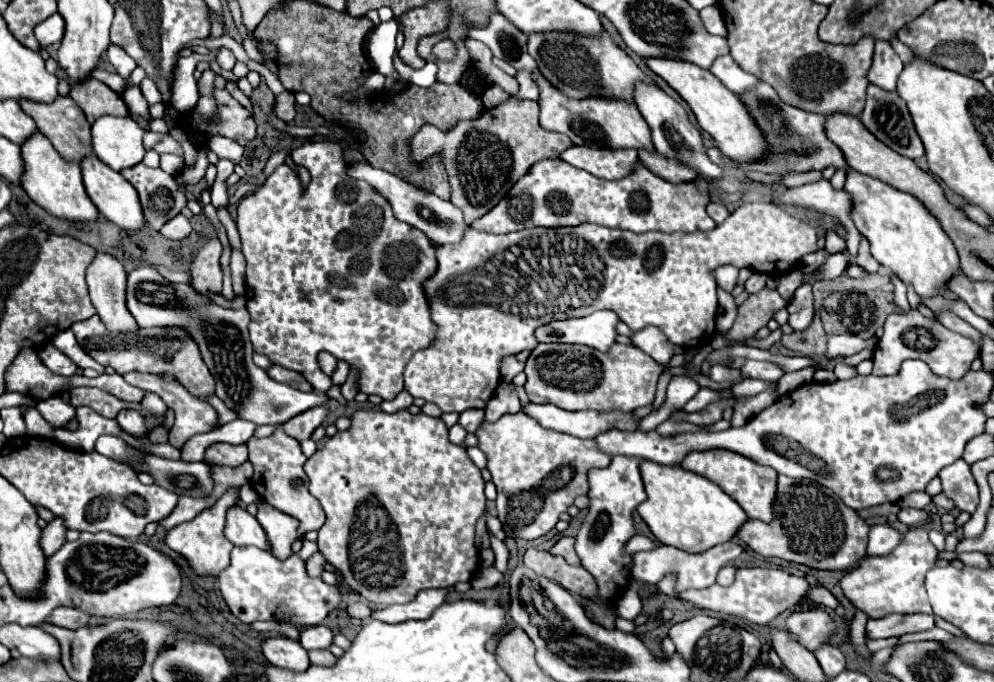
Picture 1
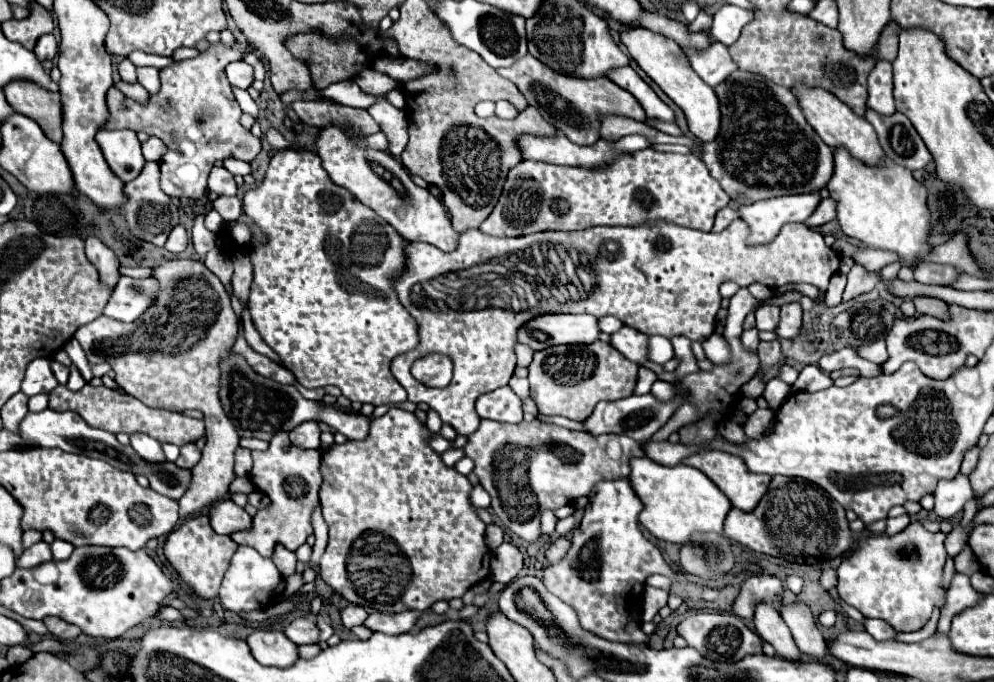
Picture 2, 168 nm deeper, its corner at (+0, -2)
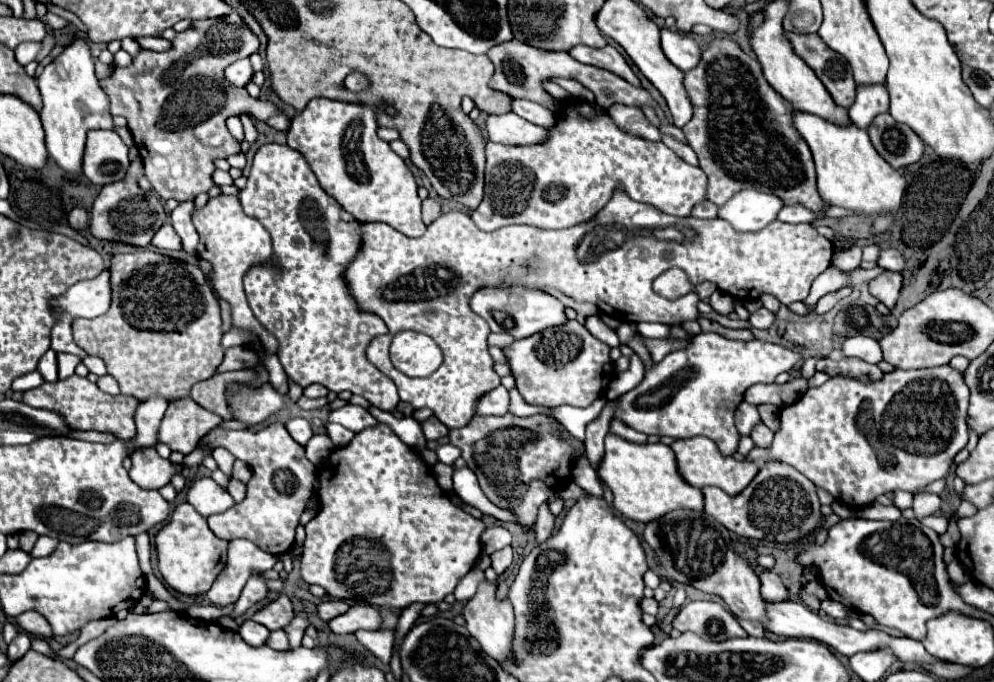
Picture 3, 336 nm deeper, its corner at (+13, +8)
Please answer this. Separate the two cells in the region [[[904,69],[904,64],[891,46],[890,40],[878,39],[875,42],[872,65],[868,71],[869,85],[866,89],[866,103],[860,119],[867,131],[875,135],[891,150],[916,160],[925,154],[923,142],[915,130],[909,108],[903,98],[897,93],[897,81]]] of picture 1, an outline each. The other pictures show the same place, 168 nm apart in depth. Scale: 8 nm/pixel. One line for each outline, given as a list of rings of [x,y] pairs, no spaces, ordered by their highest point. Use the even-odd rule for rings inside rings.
[[[876,40],[868,81],[886,91],[896,90],[903,69],[904,64],[891,46],[890,40]]]
[[[869,82],[866,89],[865,107],[858,118],[863,122],[865,129],[875,135],[876,139],[900,155],[916,160],[925,154],[923,142],[915,130],[909,108],[903,98],[900,98],[897,90],[886,91]]]

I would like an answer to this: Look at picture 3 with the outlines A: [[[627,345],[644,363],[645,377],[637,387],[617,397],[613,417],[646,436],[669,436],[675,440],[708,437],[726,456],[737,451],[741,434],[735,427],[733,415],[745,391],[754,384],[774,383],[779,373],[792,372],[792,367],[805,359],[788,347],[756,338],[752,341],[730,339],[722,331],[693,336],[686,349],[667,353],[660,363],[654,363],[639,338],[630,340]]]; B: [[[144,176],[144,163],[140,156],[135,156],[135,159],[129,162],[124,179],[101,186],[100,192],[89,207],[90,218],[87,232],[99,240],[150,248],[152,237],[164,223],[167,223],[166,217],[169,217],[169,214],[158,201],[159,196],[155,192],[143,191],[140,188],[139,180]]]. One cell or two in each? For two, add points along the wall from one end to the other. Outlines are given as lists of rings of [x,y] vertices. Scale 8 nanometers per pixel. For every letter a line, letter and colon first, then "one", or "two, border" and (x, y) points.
A: one
B: one

